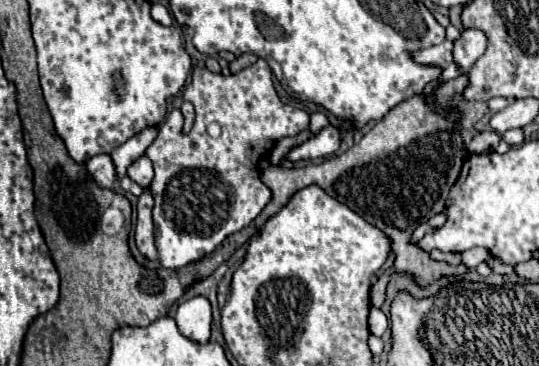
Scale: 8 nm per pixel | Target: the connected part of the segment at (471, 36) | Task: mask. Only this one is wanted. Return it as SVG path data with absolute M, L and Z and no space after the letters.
M466 28L462 36L454 42L454 60L462 72L468 72L472 64L486 52L488 38L478 28Z

